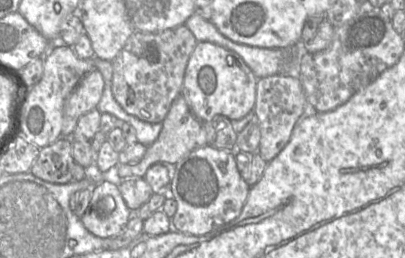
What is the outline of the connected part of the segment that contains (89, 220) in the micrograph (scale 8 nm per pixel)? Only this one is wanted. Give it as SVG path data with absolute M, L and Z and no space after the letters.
M114 171L111 173L111 175L99 175L99 177L100 181L96 183L92 188L91 201L86 209L86 212L81 217L81 221L86 227L86 229L93 235L100 238L112 238L118 235L124 229L133 212L126 205L119 189L119 184L121 180L124 179L117 179L114 176Z

